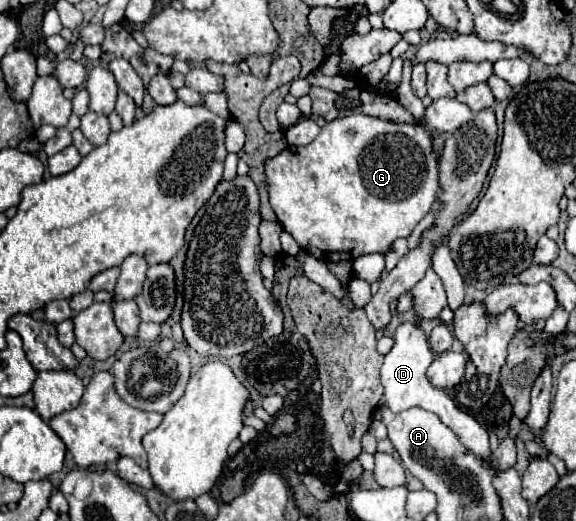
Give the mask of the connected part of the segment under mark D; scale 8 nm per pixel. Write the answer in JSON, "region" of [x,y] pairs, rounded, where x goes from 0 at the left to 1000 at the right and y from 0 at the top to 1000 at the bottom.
{"region":[[[710,616],[710,620],[700,620],[689,628],[686,635],[686,662],[682,670],[668,681],[668,697],[661,704],[661,735],[668,743],[668,758],[665,758],[665,774],[682,789],[682,793],[693,793],[693,789],[703,789],[703,785],[714,785],[714,781],[731,781],[738,789],[748,789],[755,793],[776,820],[783,820],[790,827],[790,835],[800,843],[800,850],[818,866],[825,869],[825,877],[842,893],[842,896],[852,896],[852,858],[849,858],[849,835],[845,827],[832,816],[832,808],[825,800],[818,800],[807,785],[800,785],[780,758],[773,758],[769,747],[755,747],[738,712],[741,704],[748,701],[752,693],[752,674],[745,666],[745,655],[738,647],[738,639],[724,628],[720,616]]]}

